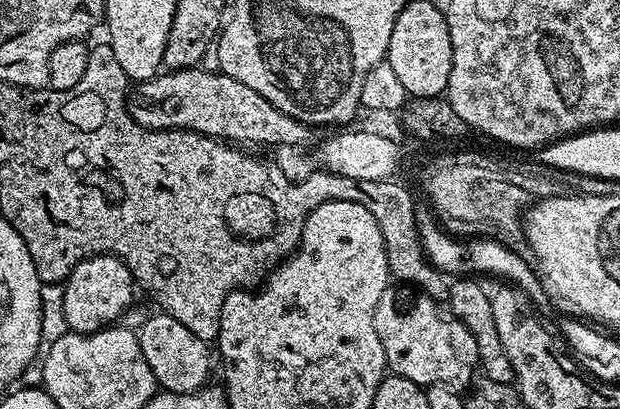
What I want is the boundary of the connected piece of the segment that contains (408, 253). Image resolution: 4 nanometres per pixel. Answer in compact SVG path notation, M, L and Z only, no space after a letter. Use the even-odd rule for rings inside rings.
M322 170L324 184L340 184L342 190L348 192L348 200L358 202L374 214L374 220L378 222L382 230L384 248L387 256L389 275L396 281L416 286L419 293L430 297L437 302L447 301L454 280L450 273L437 269L426 259L422 250L422 243L415 226L415 197L411 192L391 180L359 180L358 178L346 178L336 172Z

